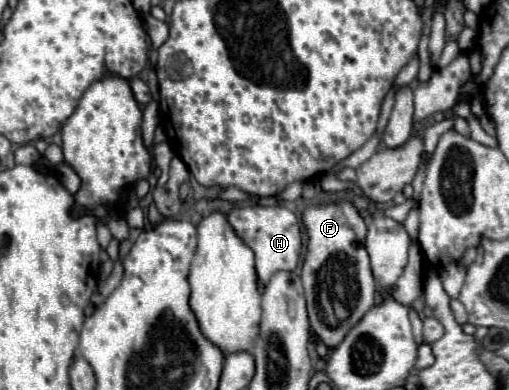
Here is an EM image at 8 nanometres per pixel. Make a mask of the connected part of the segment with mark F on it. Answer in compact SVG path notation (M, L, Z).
M352 203L308 207L302 219L308 231L308 255L302 267L302 285L306 291L310 325L328 347L336 347L374 305L376 281L370 273L366 251L358 247L358 241L366 237L366 223Z

